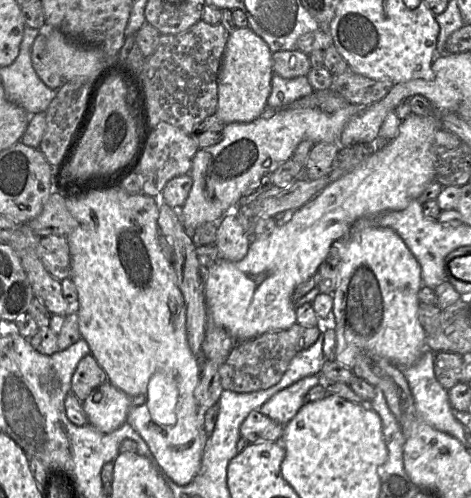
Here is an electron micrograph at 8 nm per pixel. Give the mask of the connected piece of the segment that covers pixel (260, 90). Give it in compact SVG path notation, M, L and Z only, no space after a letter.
M249 27L235 29L229 35L218 75L218 117L225 124L260 118L268 107L273 75L272 52L267 43Z

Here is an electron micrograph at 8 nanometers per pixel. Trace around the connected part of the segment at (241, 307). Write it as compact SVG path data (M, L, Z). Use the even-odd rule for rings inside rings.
M411 113L407 118L402 120L399 126L399 132L395 139L388 142L376 152L374 152L366 161L364 161L360 166L355 168L353 171L345 174L341 178L329 183L318 195L316 195L312 200L306 203L301 208L294 211L292 218L285 224L277 226L268 235L263 235L262 237L254 238L249 245L249 250L247 255L237 262L231 262L221 259L217 264L215 264L211 269L206 271L204 289L207 301L207 306L209 313L214 320L214 322L223 327L235 341L246 341L255 338L271 331L285 330L297 323L296 308L292 302L293 291L302 283L307 281L312 277L318 270L321 263L327 257L331 246L334 242L343 239L346 235L347 230L351 227L353 223L365 216L373 216L382 212L387 211L401 211L404 210L412 200L419 199L421 193L428 186L431 181L434 181L434 173L437 162L437 149L438 146L435 142L435 134L437 130L443 129L437 118L429 116L420 116Z

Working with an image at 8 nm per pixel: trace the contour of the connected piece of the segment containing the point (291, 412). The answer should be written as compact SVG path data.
M317 375L302 378L274 394L258 411L275 422L285 425L306 403L307 393L317 384Z

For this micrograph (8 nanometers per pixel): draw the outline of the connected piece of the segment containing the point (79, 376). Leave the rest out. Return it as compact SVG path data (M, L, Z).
M88 354L79 361L75 369L71 380L71 393L84 401L94 389L106 381L107 374L93 355Z

